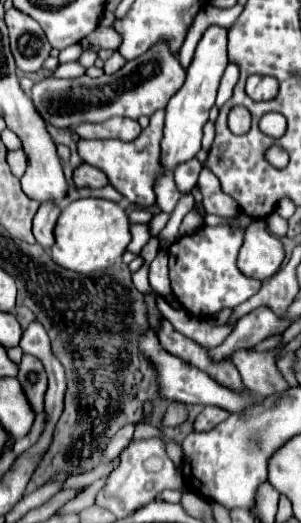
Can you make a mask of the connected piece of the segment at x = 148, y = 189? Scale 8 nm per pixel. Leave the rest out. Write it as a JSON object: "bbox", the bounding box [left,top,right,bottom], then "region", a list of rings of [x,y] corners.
{"bbox":[78,110,164,206],"region":[[[158,110],[150,116],[150,124],[142,134],[132,142],[122,140],[78,140],[78,156],[82,162],[100,168],[110,184],[124,194],[131,203],[141,206],[155,204],[156,197],[152,194],[152,184],[156,174],[160,174],[160,134],[164,128],[164,110]]]}

